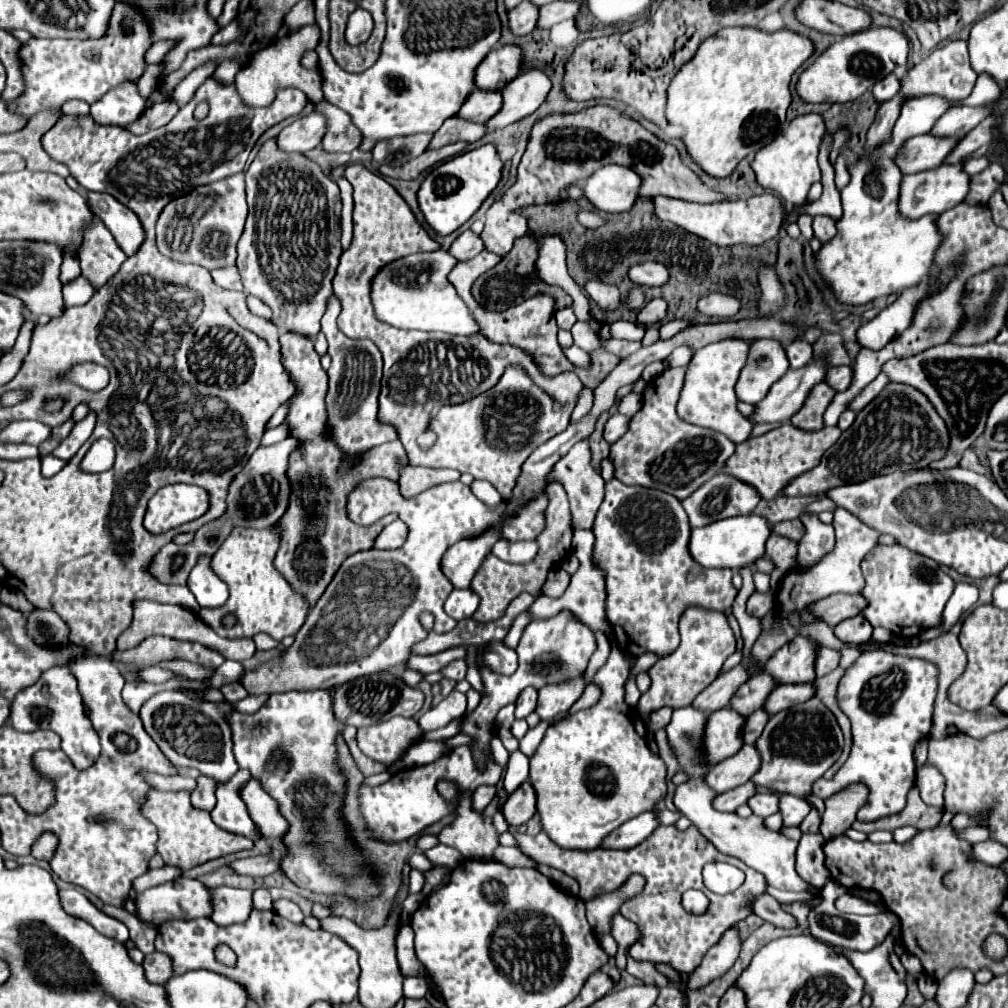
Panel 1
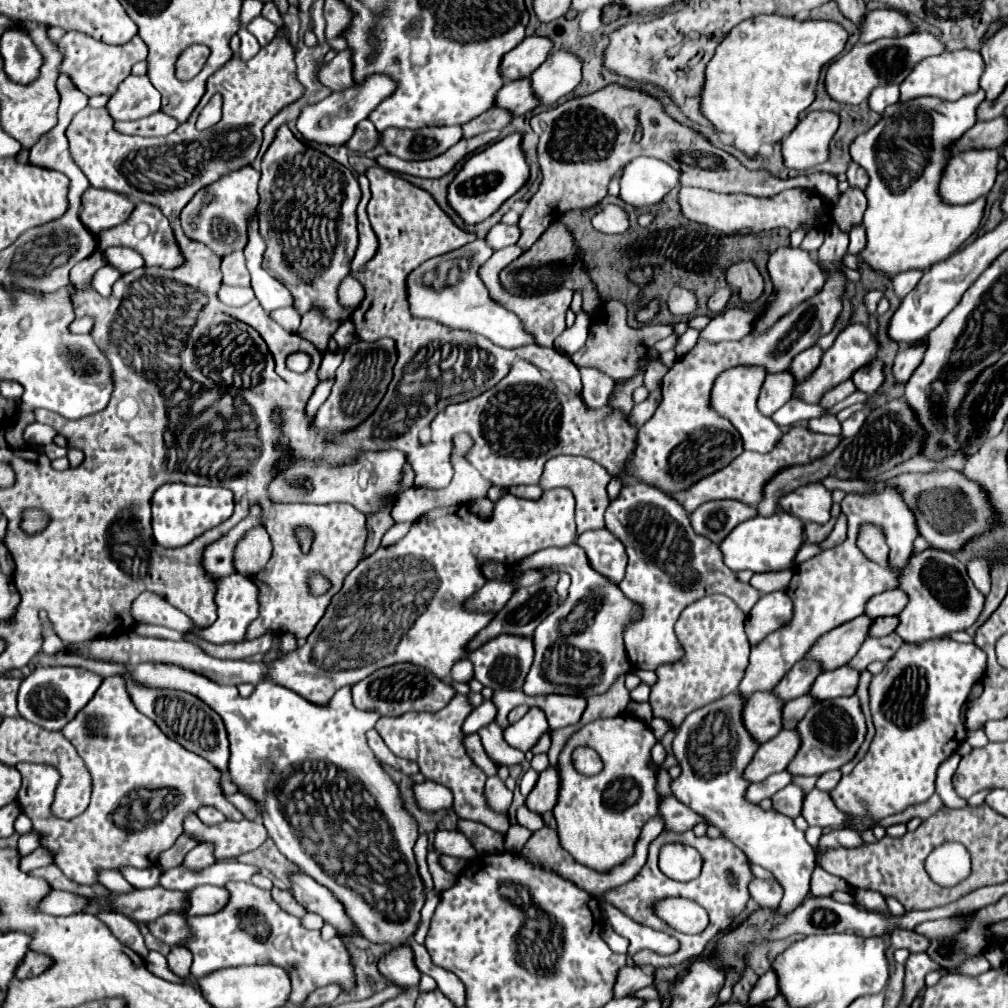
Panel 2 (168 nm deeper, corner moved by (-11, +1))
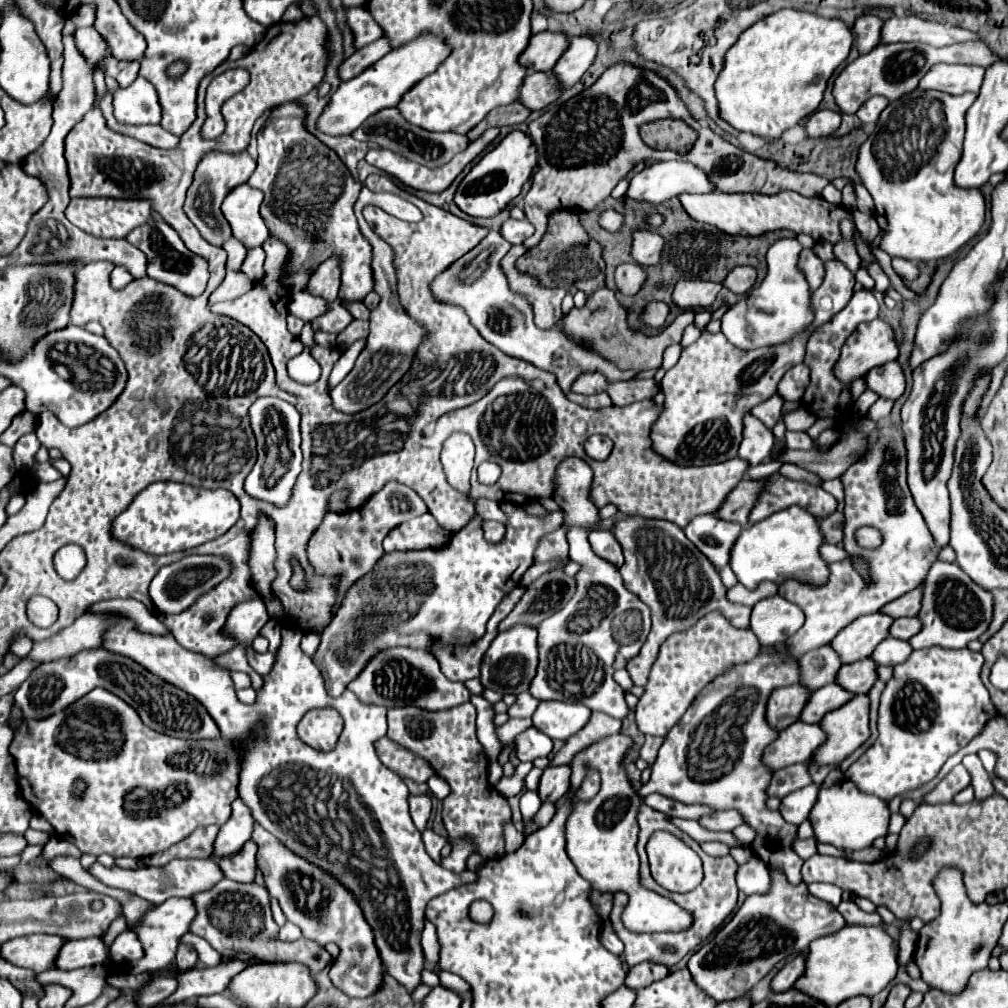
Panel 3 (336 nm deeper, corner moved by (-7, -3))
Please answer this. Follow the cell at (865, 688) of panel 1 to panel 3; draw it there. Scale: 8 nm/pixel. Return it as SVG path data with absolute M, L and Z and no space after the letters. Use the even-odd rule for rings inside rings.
M930 646L922 650L914 650L908 660L894 666L892 680L888 680L878 710L878 740L846 770L846 778L856 784L856 788L864 794L874 794L884 802L916 790L928 784L948 756L956 754L972 736L976 736L988 720L996 716L996 708L988 696L986 686L980 680L982 654L972 652L968 648L954 650L942 646Z

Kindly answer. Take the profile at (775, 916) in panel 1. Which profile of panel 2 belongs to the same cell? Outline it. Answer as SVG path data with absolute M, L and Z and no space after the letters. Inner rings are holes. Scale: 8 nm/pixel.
M754 878L752 884L748 886L750 896L762 906L762 908L776 908L782 900L782 886L776 880L762 880L762 878Z

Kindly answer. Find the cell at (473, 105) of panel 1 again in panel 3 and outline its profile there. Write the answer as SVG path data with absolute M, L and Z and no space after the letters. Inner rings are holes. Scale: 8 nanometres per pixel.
M530 72L518 90L518 102L534 112L552 104L560 94L560 86L546 72Z

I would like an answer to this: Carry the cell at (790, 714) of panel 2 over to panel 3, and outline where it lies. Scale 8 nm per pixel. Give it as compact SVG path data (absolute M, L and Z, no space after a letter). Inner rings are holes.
M828 684L824 688L818 688L816 692L810 694L804 710L800 712L800 720L802 722L820 722L822 716L842 704L846 704L846 700L850 700L852 696L848 696L848 692L844 692L844 688L836 688L836 684Z

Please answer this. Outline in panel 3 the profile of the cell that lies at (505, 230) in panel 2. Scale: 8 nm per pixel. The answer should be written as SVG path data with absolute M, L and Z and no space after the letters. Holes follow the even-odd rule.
M506 220L500 228L500 234L504 240L508 240L510 244L522 244L526 238L530 238L534 234L534 228L528 220Z

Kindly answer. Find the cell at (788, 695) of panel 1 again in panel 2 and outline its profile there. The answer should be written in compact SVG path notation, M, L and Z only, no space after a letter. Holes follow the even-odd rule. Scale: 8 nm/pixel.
M840 666L836 670L828 670L816 678L810 694L816 700L852 696L856 692L858 678L860 678L860 670L856 670L852 666Z

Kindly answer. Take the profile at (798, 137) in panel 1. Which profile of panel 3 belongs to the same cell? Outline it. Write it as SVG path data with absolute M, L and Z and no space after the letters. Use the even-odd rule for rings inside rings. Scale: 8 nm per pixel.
M816 110L814 114L810 114L810 118L806 120L804 128L806 134L810 138L822 138L822 136L830 136L832 132L838 130L840 126L840 112L832 112L832 110Z

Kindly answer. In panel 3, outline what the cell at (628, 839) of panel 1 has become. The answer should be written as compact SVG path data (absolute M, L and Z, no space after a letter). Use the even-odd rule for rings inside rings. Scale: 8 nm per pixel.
M728 810L728 812L714 812L714 814L708 814L708 816L702 816L702 818L698 818L698 822L700 822L702 828L714 830L714 832L720 832L720 830L730 832L736 826L742 824L740 814L732 812L732 810Z

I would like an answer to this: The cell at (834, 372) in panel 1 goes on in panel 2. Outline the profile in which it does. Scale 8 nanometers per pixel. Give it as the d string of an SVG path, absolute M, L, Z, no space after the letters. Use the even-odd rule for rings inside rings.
M874 360L868 366L862 366L858 372L854 372L852 382L856 384L858 390L862 390L870 396L876 394L880 390L880 386L884 384L884 362Z

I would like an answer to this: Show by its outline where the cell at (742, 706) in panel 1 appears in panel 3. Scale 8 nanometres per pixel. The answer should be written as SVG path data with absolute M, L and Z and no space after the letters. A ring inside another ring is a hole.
M830 646L806 652L798 664L800 684L806 686L808 690L822 688L834 680L834 674L838 672L840 666L842 662Z

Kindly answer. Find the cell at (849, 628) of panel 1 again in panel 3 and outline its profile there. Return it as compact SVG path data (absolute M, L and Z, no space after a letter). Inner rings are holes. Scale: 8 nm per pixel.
M896 618L888 630L888 634L892 638L900 638L900 640L908 640L910 636L914 636L920 630L920 620L916 618Z

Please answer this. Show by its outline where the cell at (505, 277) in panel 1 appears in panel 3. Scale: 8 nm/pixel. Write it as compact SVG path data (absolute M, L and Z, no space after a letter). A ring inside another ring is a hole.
M560 210L550 216L544 238L516 262L516 268L522 274L536 278L546 288L574 286L590 296L604 286L604 260L600 256L600 246L588 238L580 226L578 214L572 210Z

